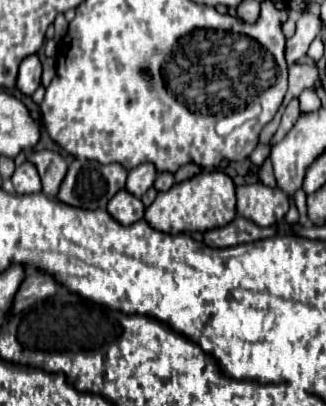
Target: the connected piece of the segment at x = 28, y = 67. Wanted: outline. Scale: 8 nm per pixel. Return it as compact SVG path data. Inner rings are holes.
M33 54L33 56L27 56L21 66L19 66L19 76L17 76L17 88L31 96L41 84L41 62L39 58Z

